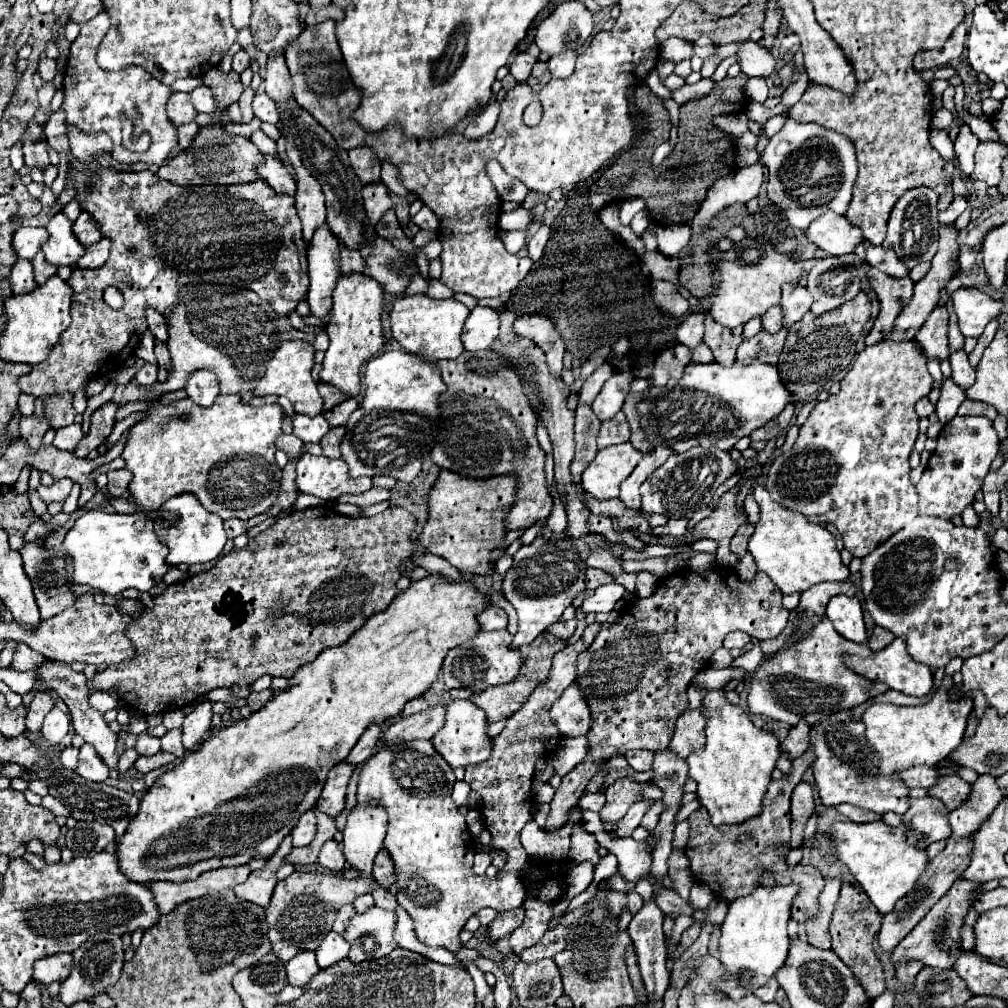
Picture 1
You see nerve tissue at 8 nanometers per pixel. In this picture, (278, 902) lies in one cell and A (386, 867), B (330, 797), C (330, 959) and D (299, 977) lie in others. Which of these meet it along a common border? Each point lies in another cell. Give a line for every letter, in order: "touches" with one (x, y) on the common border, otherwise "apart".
A: touches (375, 880)
B: apart
C: touches (323, 939)
D: touches (298, 953)

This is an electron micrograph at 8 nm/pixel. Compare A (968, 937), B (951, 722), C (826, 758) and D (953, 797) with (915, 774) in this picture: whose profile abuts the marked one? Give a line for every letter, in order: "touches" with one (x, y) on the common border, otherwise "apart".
A: apart
B: touches (918, 765)
C: touches (903, 781)
D: touches (935, 782)

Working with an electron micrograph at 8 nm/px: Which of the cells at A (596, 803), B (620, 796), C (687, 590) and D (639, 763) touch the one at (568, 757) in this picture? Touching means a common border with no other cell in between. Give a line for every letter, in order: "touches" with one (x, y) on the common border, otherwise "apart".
A: apart
B: apart
C: touches (581, 760)
D: apart

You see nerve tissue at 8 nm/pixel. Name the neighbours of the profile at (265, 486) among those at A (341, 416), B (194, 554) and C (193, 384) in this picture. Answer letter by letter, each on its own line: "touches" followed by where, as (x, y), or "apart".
A: apart
B: touches (197, 499)
C: touches (203, 405)

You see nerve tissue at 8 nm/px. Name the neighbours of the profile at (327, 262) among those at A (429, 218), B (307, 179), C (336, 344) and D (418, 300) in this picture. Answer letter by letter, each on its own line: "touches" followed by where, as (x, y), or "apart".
A: apart
B: touches (314, 231)
C: touches (333, 292)
D: apart

